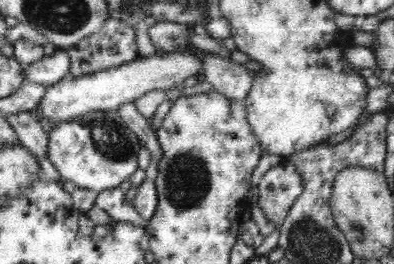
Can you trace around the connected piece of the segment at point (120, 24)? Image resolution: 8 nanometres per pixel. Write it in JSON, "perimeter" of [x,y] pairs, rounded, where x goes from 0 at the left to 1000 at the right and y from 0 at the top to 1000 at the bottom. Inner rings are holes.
{"perimeter":[[[315,61],[307,72],[277,64],[246,121],[226,129],[165,193],[178,220],[178,288],[188,295],[330,239],[353,212],[343,155],[343,102]]]}

